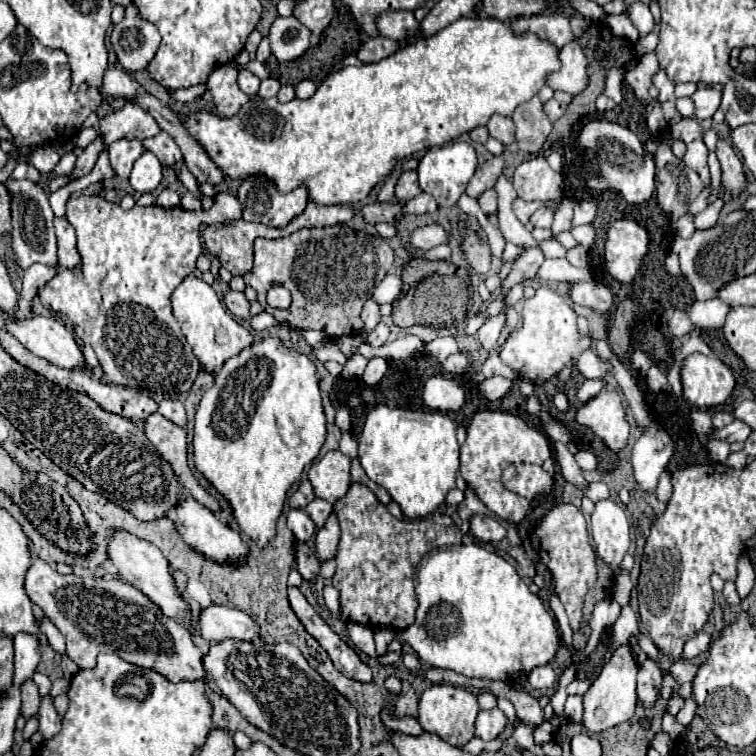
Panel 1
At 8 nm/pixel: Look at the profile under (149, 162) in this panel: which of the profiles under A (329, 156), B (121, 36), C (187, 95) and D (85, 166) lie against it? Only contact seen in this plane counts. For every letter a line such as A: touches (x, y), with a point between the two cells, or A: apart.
A: apart
B: apart
C: apart
D: apart

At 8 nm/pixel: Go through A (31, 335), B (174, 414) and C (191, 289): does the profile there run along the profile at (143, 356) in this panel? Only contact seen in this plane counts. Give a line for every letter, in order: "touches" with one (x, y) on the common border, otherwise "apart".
A: touches (66, 326)
B: touches (170, 398)
C: touches (180, 326)

